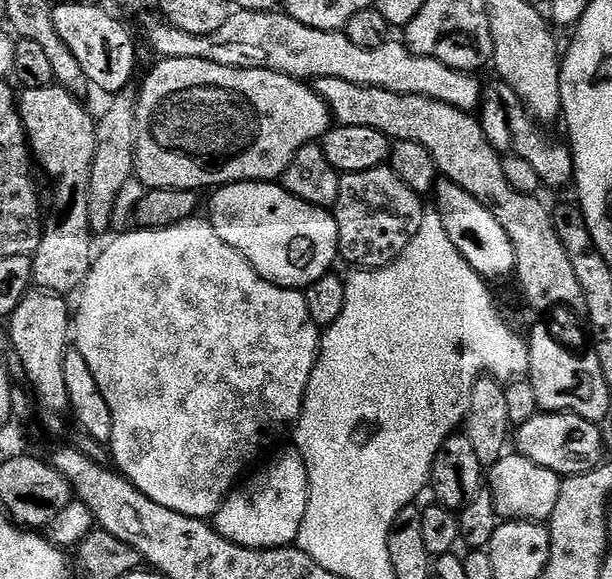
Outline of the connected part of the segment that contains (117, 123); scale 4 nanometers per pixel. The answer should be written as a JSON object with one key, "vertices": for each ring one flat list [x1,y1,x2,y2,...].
{"vertices":[[127,89,117,92,113,96,114,104,103,113,102,119,97,120,94,132,96,133,96,149,92,169,88,177,88,217,90,218,91,232,111,230,110,218,113,205,116,203,120,187,136,175,134,150,136,149,136,129,134,128,134,108,136,95,133,90]]}

